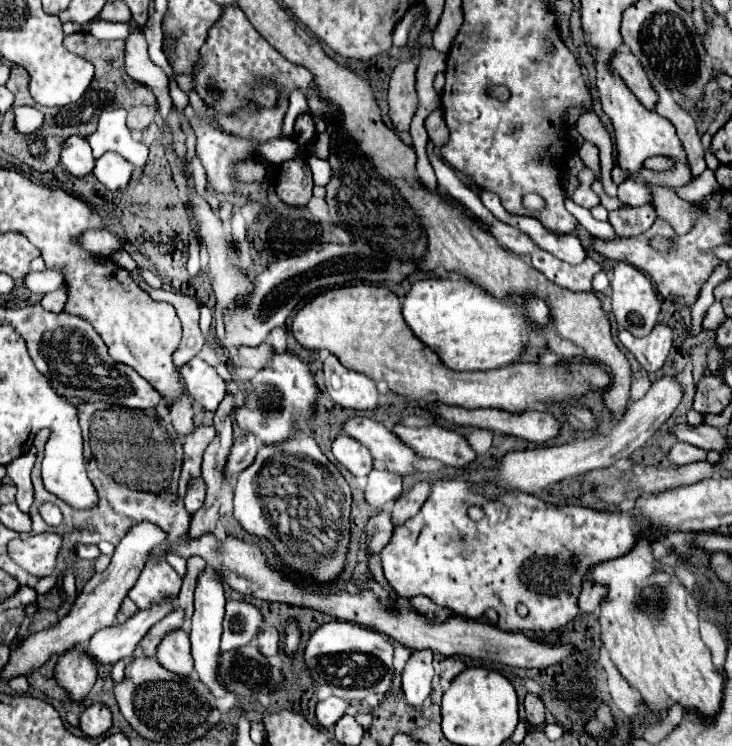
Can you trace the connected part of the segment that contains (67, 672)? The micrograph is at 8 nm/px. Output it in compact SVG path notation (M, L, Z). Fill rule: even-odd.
M74 648L62 654L54 668L54 678L66 690L70 702L82 704L96 682L96 664L82 650Z

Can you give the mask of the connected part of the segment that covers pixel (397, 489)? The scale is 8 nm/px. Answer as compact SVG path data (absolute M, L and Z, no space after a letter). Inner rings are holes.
M372 470L368 476L368 486L366 486L366 500L374 508L384 508L392 500L396 500L402 494L402 476L394 472L378 472Z

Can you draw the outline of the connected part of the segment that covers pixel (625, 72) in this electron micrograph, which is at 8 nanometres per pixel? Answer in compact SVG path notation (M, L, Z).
M616 52L612 54L608 68L614 76L622 78L622 82L628 86L628 90L646 106L652 108L658 100L656 92L650 86L650 80L646 76L646 70L638 64L638 60L630 52Z

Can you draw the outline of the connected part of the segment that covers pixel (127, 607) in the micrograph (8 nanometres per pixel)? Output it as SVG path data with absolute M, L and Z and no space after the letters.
M126 598L126 602L122 604L122 608L120 608L120 612L118 612L118 622L124 624L124 622L126 622L128 618L132 618L138 610L140 610L140 608L138 608L130 598Z

